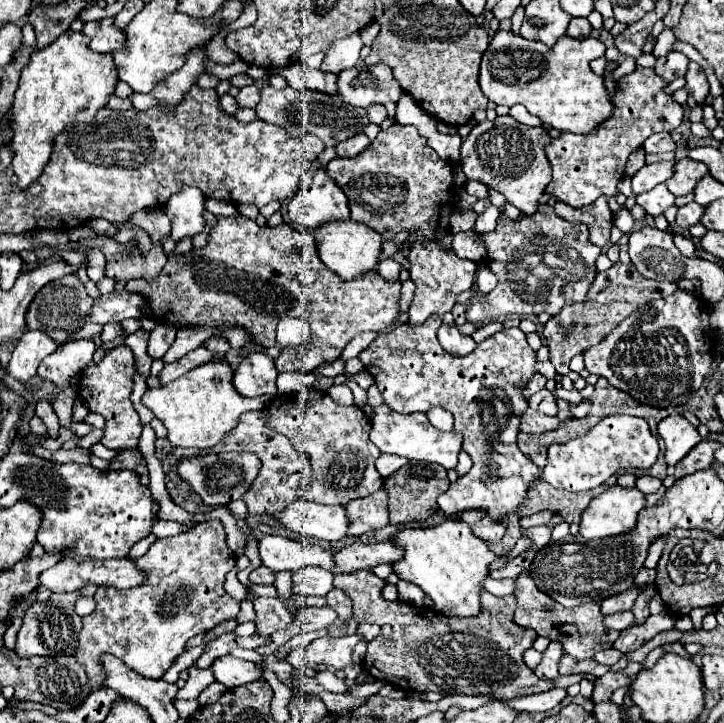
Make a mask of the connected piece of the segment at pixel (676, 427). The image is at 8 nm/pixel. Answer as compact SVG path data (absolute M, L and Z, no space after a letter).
M677 413L665 417L659 423L657 431L663 437L667 447L665 449L667 465L675 465L677 461L681 461L701 441L699 431L683 415L677 415Z

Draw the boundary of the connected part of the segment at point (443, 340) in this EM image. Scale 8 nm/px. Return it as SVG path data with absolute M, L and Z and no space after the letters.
M443 323L437 331L437 339L443 345L443 349L451 355L467 355L477 347L473 337L467 337L467 335L459 333L459 327L455 323L453 325Z

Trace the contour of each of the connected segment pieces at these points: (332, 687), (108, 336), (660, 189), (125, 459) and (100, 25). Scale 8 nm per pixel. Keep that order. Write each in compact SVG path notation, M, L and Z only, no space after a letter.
M321 671L321 673L317 673L315 679L327 691L333 691L333 693L345 693L347 691L347 685L343 681L339 681L331 671Z
M108 323L103 326L101 339L103 341L112 341L123 334L124 331L119 323Z
M661 183L661 185L653 187L653 189L647 191L647 193L639 193L635 201L637 201L649 215L657 217L657 215L661 215L667 207L671 207L671 205L675 203L675 197L669 193L667 185Z
M139 449L119 451L119 453L115 455L115 459L111 461L109 469L129 469L129 471L135 471L137 475L149 475L149 471L147 471L147 463L145 463L145 457L141 455Z
M111 17L85 23L83 33L91 39L89 47L97 53L115 53L125 45L125 35L113 25Z

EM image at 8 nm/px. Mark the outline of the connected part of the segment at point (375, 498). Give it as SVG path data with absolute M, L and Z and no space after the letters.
M379 489L367 497L353 499L351 503L345 505L345 513L349 519L349 529L347 529L349 537L361 537L375 529L381 529L389 525L387 493Z

